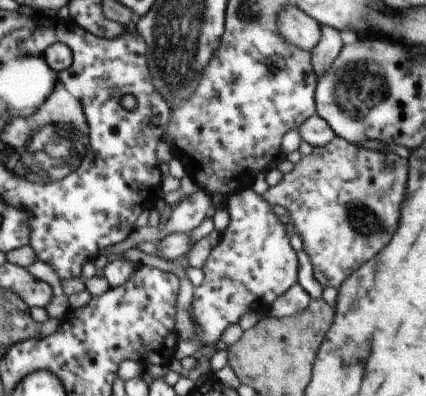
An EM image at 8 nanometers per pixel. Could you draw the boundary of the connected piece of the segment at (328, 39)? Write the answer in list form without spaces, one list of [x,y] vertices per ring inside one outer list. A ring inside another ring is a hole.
[[[320,25],[321,36],[315,48],[311,51],[312,67],[316,75],[322,75],[330,66],[335,57],[341,52],[341,32],[329,25]]]

